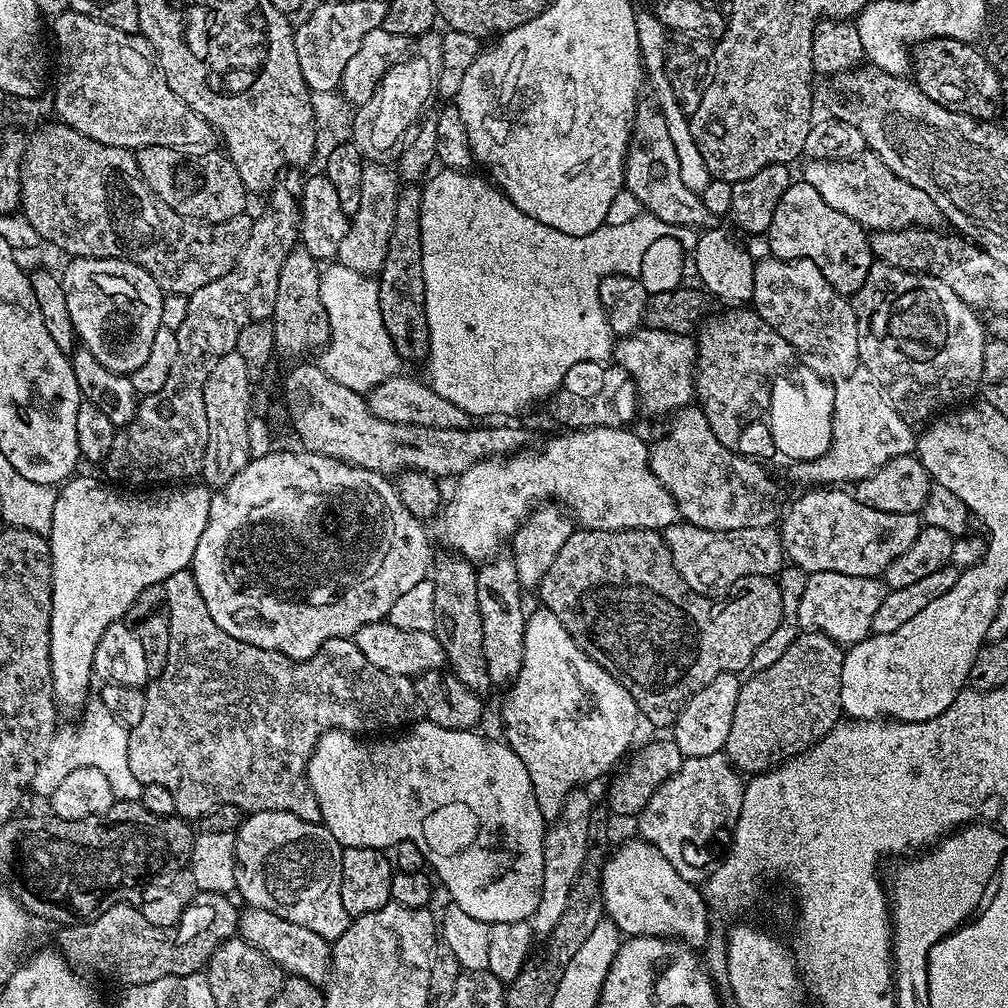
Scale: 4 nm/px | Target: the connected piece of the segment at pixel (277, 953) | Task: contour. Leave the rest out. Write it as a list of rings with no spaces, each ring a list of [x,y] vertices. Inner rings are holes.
[[[248,906],[240,912],[238,936],[262,950],[262,954],[276,962],[288,976],[306,978],[306,982],[317,986],[327,985],[328,973],[332,971],[332,945],[322,934],[314,934],[314,930],[298,926],[298,922],[286,922],[286,918],[278,918],[278,914],[270,910]]]

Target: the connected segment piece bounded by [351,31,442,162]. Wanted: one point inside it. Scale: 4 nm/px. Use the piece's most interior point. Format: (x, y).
(401, 98)

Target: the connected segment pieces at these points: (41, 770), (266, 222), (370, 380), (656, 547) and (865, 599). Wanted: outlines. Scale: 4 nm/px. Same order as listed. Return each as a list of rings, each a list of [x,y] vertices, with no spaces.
[[[99,698],[91,700],[83,705],[84,717],[81,718],[76,732],[72,728],[64,727],[57,731],[56,737],[50,742],[50,750],[46,758],[34,774],[31,791],[37,792],[44,798],[51,798],[54,790],[58,790],[62,778],[66,778],[66,774],[71,774],[73,770],[79,768],[93,768],[102,770],[102,774],[106,774],[106,779],[110,782],[110,790],[114,790],[117,800],[139,801],[142,786],[130,771],[128,761],[129,729],[103,705]]]
[[[277,183],[267,197],[268,209],[264,216],[256,216],[252,222],[250,238],[242,254],[238,254],[238,262],[222,278],[214,278],[202,290],[194,290],[187,297],[183,307],[184,318],[180,328],[175,329],[178,338],[178,358],[174,362],[174,370],[170,370],[170,378],[166,378],[166,386],[155,398],[144,398],[136,405],[136,417],[123,425],[114,438],[114,446],[104,459],[103,471],[108,471],[107,479],[125,480],[128,486],[164,486],[169,482],[188,482],[199,477],[204,470],[204,455],[208,441],[208,419],[206,418],[206,402],[204,387],[218,362],[226,354],[236,351],[238,334],[250,326],[250,322],[258,322],[271,317],[274,302],[278,298],[278,278],[282,278],[282,266],[286,266],[286,258],[297,247],[300,238],[300,201],[297,193],[292,193],[284,185]]]
[[[339,262],[329,263],[320,274],[320,297],[322,306],[326,306],[332,336],[323,351],[319,353],[321,356],[318,356],[318,363],[322,371],[330,374],[330,378],[334,378],[334,382],[342,382],[342,386],[347,386],[350,390],[367,394],[374,386],[386,382],[386,378],[401,371],[401,358],[392,345],[390,334],[386,334],[386,326],[382,326],[378,283],[371,275],[352,270]]]
[[[593,528],[573,530],[570,538],[566,538],[562,550],[558,550],[558,558],[554,558],[550,570],[546,570],[546,574],[541,578],[538,595],[540,595],[539,603],[543,607],[549,608],[558,618],[558,622],[562,622],[562,626],[566,626],[566,630],[576,639],[581,650],[591,660],[598,662],[598,666],[602,666],[602,670],[606,670],[615,680],[622,682],[622,686],[626,686],[626,690],[630,690],[630,698],[634,698],[637,713],[643,719],[645,716],[654,727],[664,728],[664,730],[671,729],[688,699],[694,694],[698,694],[698,690],[702,690],[702,686],[706,686],[706,682],[718,678],[718,674],[723,672],[743,673],[742,670],[745,671],[749,667],[754,650],[758,647],[765,647],[768,644],[767,640],[782,628],[782,594],[779,583],[773,577],[747,576],[734,582],[731,588],[727,589],[726,594],[719,598],[692,592],[686,586],[686,582],[682,582],[682,578],[670,558],[670,550],[666,546],[663,535],[655,528],[623,528],[617,532],[594,530]]]
[[[813,572],[806,582],[806,590],[802,590],[802,602],[798,602],[799,627],[824,632],[841,646],[862,642],[872,632],[874,614],[878,614],[878,606],[882,606],[885,591],[883,579],[874,576]]]

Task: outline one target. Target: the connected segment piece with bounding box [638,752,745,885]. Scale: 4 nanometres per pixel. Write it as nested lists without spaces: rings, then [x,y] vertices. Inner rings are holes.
[[[723,752],[706,754],[706,758],[687,757],[678,774],[662,782],[640,812],[639,839],[655,846],[682,878],[699,885],[706,876],[704,856],[700,852],[688,853],[688,848],[706,843],[728,819],[728,823],[733,819],[734,810],[742,806],[744,786],[741,773]]]

